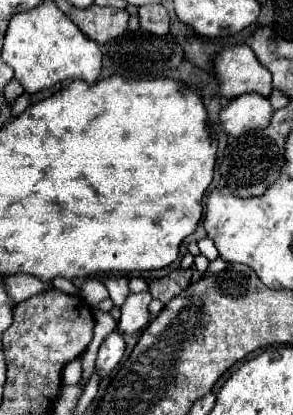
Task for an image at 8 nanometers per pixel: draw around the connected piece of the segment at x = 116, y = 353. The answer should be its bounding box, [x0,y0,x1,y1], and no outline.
[97,332,125,376]

